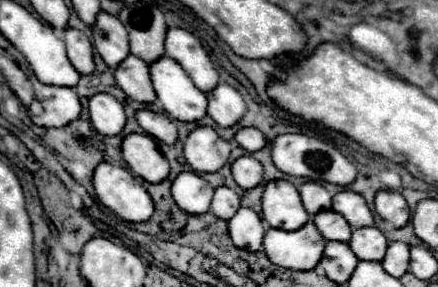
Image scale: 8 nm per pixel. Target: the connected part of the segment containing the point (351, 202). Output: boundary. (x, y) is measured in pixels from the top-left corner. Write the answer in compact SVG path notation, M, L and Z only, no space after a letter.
M339 191L333 197L333 211L341 213L351 229L373 225L373 213L369 211L365 199L353 191Z

